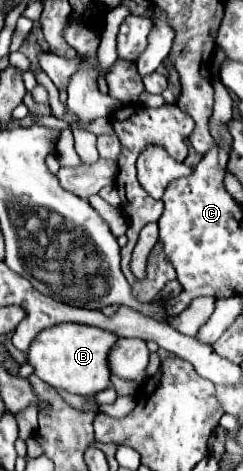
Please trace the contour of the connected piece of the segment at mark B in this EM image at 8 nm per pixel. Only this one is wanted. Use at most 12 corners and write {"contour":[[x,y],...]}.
{"contour":[[63,322],[27,362],[53,388],[95,396],[111,384],[117,334]]}

